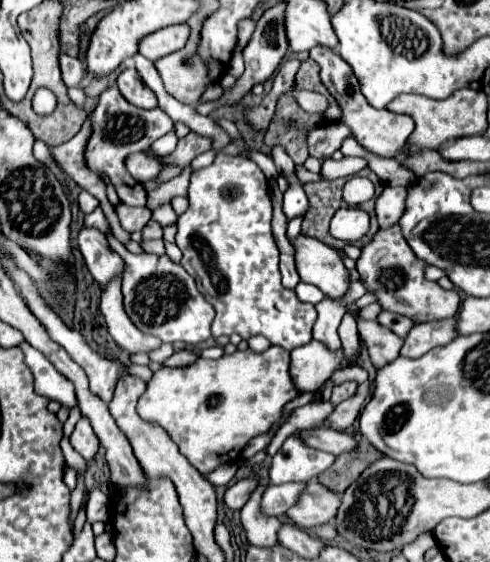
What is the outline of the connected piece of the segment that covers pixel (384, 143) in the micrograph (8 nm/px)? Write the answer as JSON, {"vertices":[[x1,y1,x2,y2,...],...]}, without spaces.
{"vertices":[[314,47,314,49,310,49,310,57,320,65,322,83,328,87,328,91,340,103,342,113,344,113,342,123,352,129,356,141,364,149,368,149,370,153,374,153,374,155,396,159,404,151,404,147,408,145,408,137,414,131,414,121,408,115,396,115,396,113,390,113,388,109,378,111,378,109,370,107,368,101,366,101,366,97,360,93,358,79,354,77,350,65,334,49,330,49,330,47]]}

